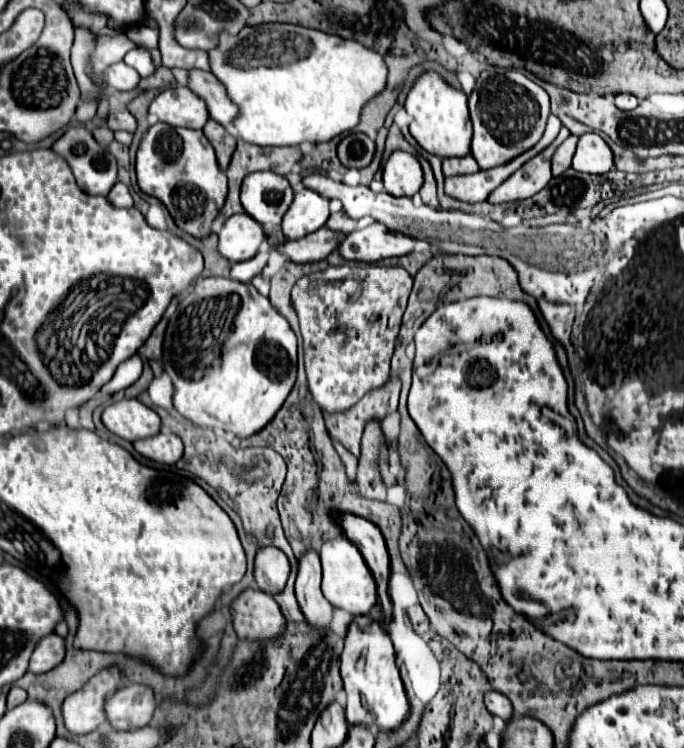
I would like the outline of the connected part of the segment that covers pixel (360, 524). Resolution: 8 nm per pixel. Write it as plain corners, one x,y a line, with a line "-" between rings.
350,513
340,517
340,527
344,529
344,535
360,549
364,561
372,569
378,585
378,603
382,605
384,621
388,621
392,617
392,601
388,597
390,559
380,529
362,517
352,517

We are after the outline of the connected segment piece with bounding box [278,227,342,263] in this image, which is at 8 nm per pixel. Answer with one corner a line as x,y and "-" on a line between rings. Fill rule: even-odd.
322,227
320,231
306,235
302,241
286,241
278,251
296,263
314,263
326,259
340,245
340,239
342,233

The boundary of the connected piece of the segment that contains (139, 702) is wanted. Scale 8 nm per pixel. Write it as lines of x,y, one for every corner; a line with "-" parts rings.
130,683
106,701
106,719
118,731
136,731
150,723
156,707
150,687

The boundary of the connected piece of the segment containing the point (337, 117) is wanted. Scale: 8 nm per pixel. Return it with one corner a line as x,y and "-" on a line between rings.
264,23
264,25
256,25
256,27
246,25
238,35
222,33
218,47
212,49
208,55
210,55
212,73
220,79
220,83
226,85
230,99
240,107
240,115
234,121
234,133
240,139
244,139
248,143
254,143
254,145
262,145
262,147
264,145
272,145
272,147
300,145
304,141
324,143
324,141
334,139
336,135
352,131
360,123
362,109
368,105
368,101
372,101
376,95
380,95
384,91
386,77
388,77
388,67
384,65
384,57
380,57
380,53
376,53
374,49
368,49
368,47
364,47
358,41
352,41
352,39
342,39
342,37
328,35
328,33
322,33
322,31
316,31
316,29
306,29
306,27
298,27
298,25
286,25
286,23

